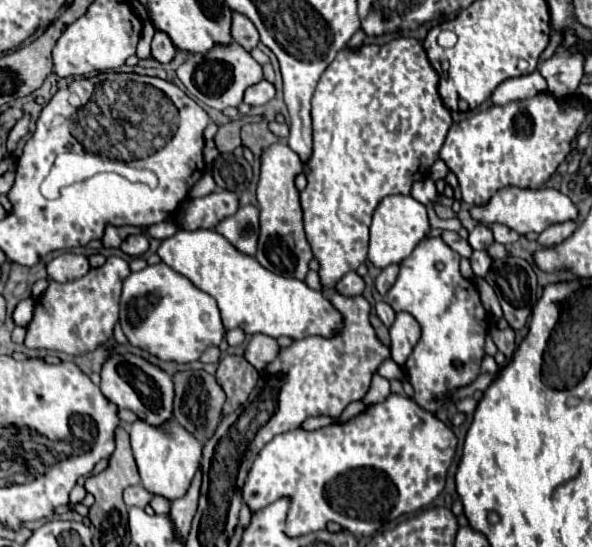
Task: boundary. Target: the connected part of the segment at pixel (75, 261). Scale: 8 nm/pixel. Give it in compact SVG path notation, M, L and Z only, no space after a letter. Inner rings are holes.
M65 252L47 264L49 278L55 282L71 282L89 272L89 260L83 254Z

